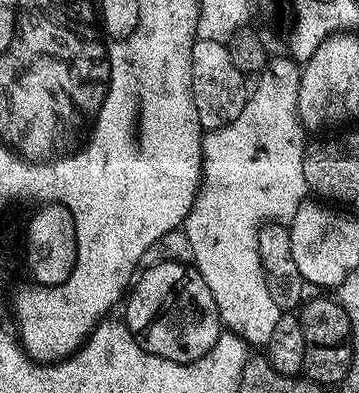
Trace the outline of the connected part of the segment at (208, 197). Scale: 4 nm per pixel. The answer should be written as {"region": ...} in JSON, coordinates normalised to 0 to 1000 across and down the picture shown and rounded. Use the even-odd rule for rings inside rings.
{"region":[[[813,145],[791,148],[794,150],[772,153],[763,148],[755,168],[724,183],[721,201],[727,201],[727,214],[721,214],[716,224],[702,224],[702,229],[694,232],[694,252],[677,267],[677,288],[666,288],[666,298],[655,298],[655,308],[621,318],[621,328],[568,336],[560,359],[560,389],[565,397],[565,458],[560,466],[560,483],[549,489],[549,506],[538,517],[532,542],[515,555],[510,570],[510,585],[515,588],[524,611],[532,613],[535,641],[540,646],[535,677],[546,679],[549,690],[565,705],[565,715],[577,715],[577,725],[588,735],[588,756],[599,756],[599,776],[616,799],[618,824],[624,824],[646,850],[663,852],[666,860],[680,863],[682,870],[696,878],[713,878],[713,873],[747,878],[755,868],[755,845],[766,840],[766,817],[777,817],[777,807],[788,796],[783,781],[766,776],[766,763],[755,756],[755,735],[744,735],[744,715],[738,712],[738,697],[733,695],[727,667],[721,664],[721,593],[716,585],[727,580],[733,560],[747,550],[738,545],[749,537],[758,491],[772,506],[788,506],[794,511],[819,509],[816,514],[830,509],[816,476],[816,461],[830,463],[838,455],[838,443],[844,440],[844,410],[850,407],[850,389],[855,382],[852,336],[847,333],[827,344],[827,326],[841,321],[838,303],[827,295],[841,163]],[[758,466],[777,466],[763,476],[760,486],[755,481]]]}

